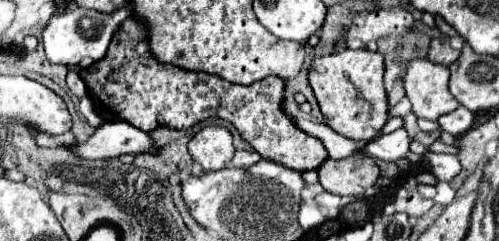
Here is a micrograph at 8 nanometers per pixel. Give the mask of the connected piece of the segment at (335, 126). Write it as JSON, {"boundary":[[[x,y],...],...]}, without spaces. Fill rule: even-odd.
{"boundary":[[[344,50],[320,56],[310,66],[310,84],[326,124],[338,134],[354,140],[370,140],[388,120],[388,98],[384,92],[384,56],[368,50]]]}

